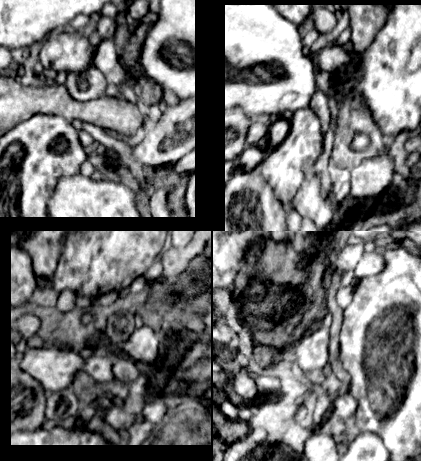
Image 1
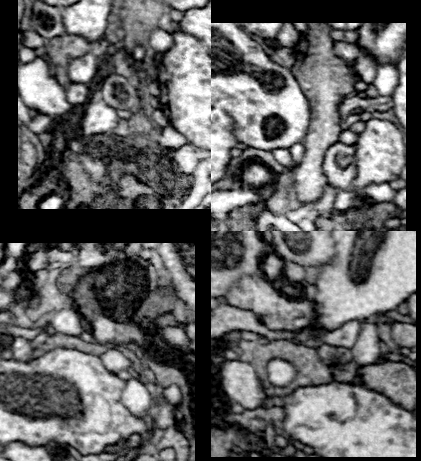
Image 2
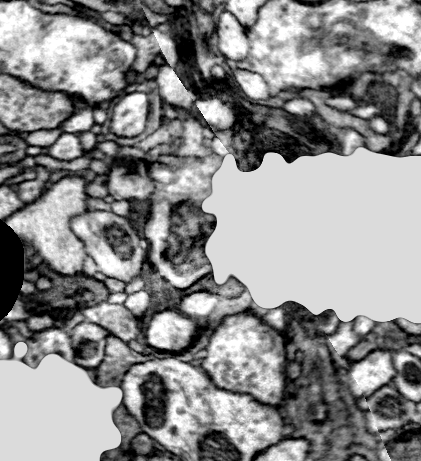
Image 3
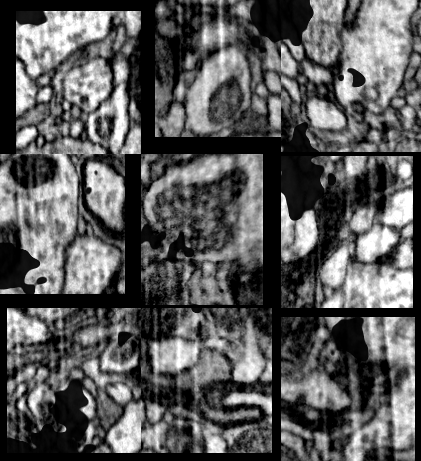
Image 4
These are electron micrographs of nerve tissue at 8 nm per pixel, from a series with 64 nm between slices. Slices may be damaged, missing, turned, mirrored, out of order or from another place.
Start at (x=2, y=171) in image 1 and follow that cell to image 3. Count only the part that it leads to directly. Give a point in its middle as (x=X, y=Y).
(x=213, y=433)

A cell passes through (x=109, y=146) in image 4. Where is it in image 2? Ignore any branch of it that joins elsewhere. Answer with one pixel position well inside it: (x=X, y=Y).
(x=338, y=166)

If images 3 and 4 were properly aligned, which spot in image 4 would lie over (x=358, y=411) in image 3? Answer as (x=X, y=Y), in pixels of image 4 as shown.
(x=70, y=371)

